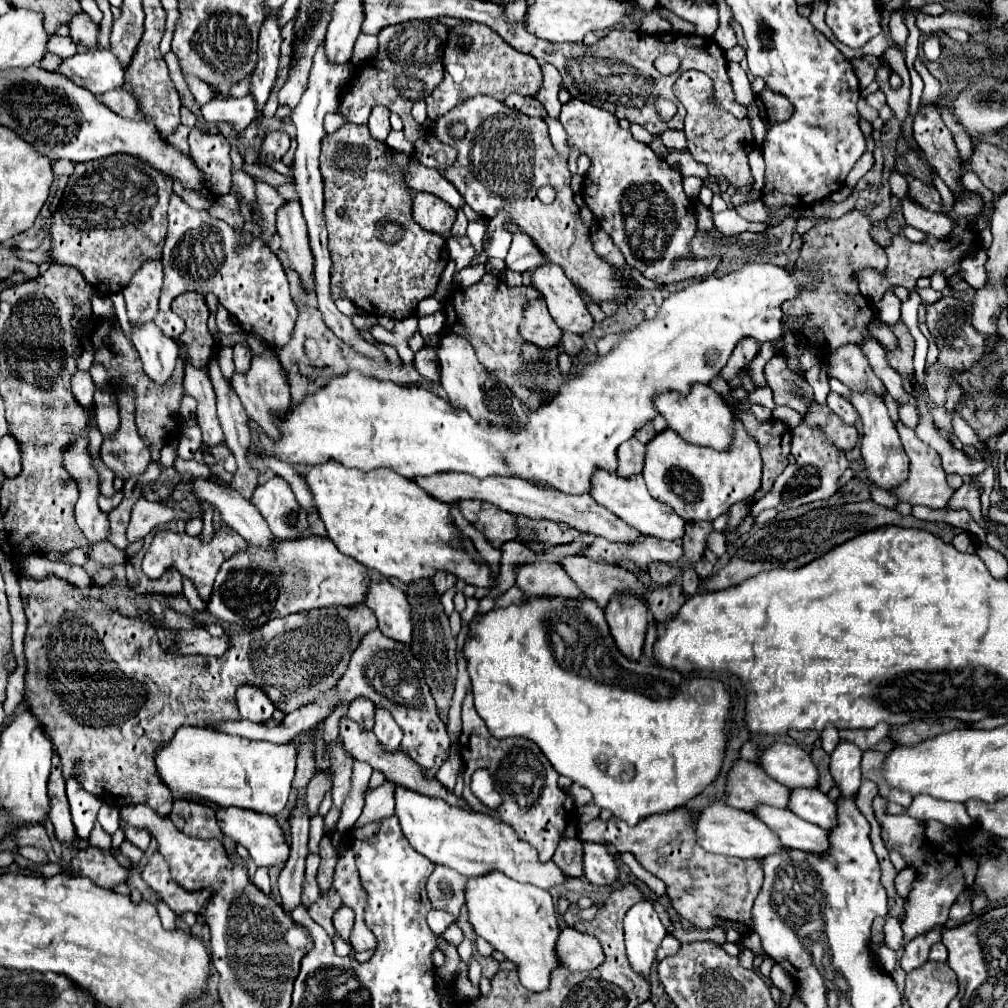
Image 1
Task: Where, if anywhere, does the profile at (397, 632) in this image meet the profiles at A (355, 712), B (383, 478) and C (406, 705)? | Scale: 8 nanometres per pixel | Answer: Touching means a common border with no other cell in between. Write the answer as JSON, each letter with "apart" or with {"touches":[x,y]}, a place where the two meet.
{"A":"apart","B":{"touches":[381,574]},"C":{"touches":[391,638]}}

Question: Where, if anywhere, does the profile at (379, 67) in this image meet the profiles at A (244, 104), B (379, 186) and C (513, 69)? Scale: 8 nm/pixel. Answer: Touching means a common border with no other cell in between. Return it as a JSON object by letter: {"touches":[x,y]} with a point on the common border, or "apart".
{"A":"apart","B":{"touches":[356,123]},"C":{"touches":[442,65]}}

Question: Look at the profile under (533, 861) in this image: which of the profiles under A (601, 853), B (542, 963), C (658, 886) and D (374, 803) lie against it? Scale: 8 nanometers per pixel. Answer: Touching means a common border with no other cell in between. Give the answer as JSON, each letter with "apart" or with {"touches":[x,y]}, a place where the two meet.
{"A":"apart","B":{"touches":[510,878]},"C":"apart","D":{"touches":[394,799]}}

